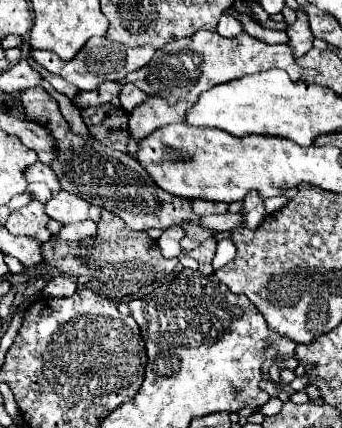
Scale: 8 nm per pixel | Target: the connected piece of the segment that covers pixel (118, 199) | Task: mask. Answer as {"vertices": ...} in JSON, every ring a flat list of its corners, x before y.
{"vertices":[[41,86,29,88,25,94,21,94,21,100,23,100,27,116,47,124,51,128,53,136,57,138,59,158,53,162,51,168,59,176,63,190,73,192,81,198,93,200,97,206,111,210,113,214,123,218,133,230,151,230,151,228,165,230,173,224,181,224,181,228,185,228,185,238,183,238,181,246,187,250,197,248,203,240,213,238,217,234,215,230,201,226,199,216,193,212,191,200,177,198,177,196,161,190,157,184,153,184,149,174,139,166,139,162,133,156,129,156,125,152,111,150,103,144,99,144,97,140,85,142,83,138,69,132,69,126,67,126,65,118,61,116,57,102]]}

